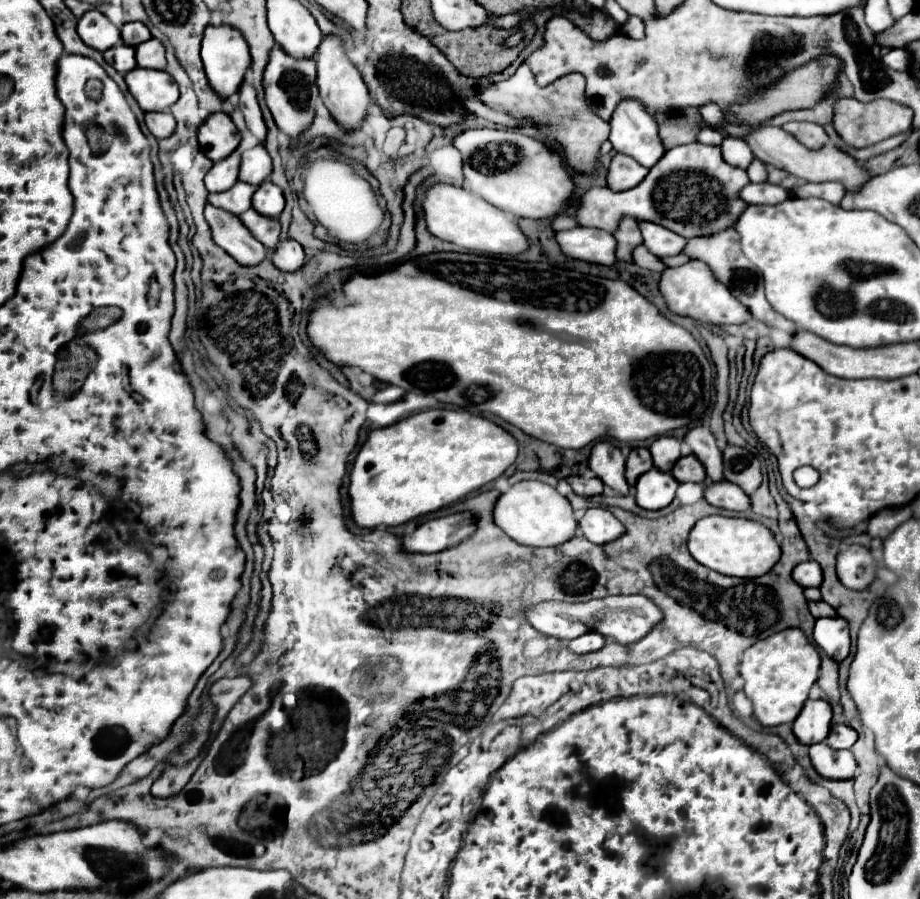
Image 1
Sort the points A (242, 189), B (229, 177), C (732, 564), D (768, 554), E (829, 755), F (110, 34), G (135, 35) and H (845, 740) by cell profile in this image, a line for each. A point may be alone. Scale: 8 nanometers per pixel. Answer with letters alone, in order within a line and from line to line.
A
B
C D
E
F
G
H

